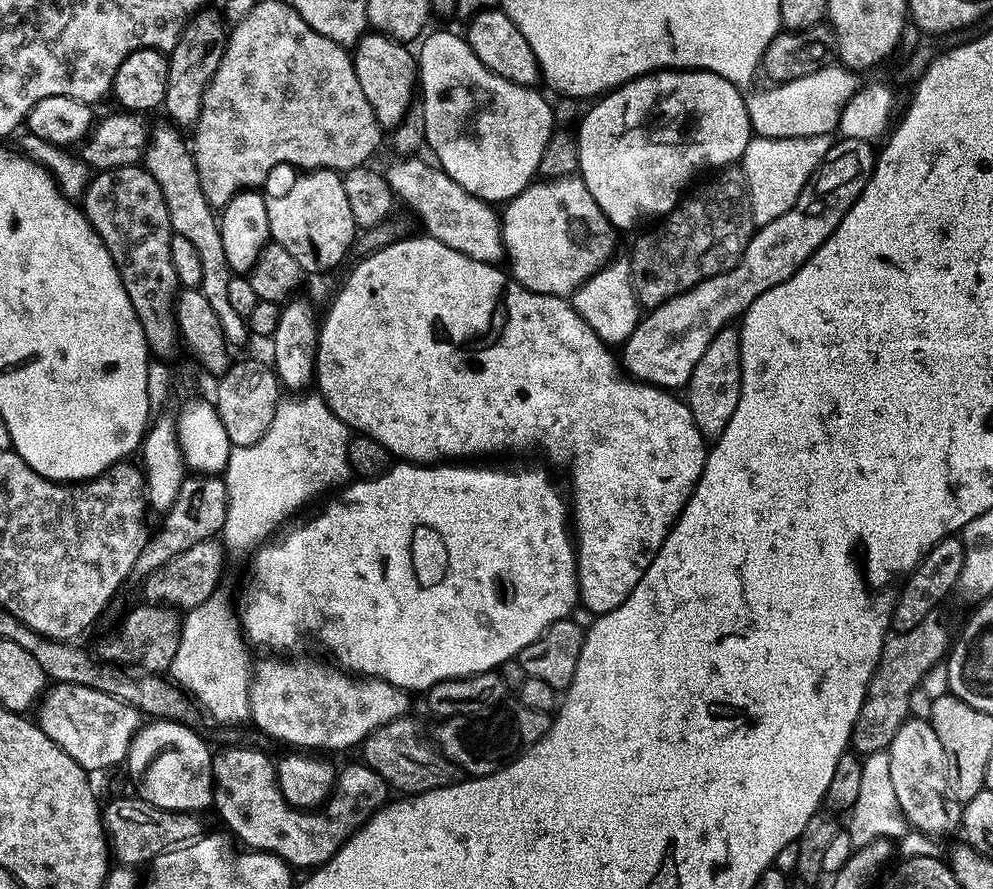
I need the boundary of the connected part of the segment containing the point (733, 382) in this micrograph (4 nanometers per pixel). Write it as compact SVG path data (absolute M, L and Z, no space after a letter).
M724 327L721 332L714 334L714 340L710 342L710 346L706 346L702 358L698 358L698 366L694 366L690 374L686 385L687 392L686 403L698 430L704 435L705 441L715 442L726 430L740 397L740 334L735 327Z

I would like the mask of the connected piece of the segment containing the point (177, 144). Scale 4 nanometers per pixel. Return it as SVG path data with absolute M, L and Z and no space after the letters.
M168 122L163 123L151 129L142 167L152 175L154 182L158 182L158 190L162 190L162 198L166 198L166 210L170 214L173 233L186 238L198 249L202 261L202 282L199 290L206 294L211 308L214 309L214 315L222 325L222 334L228 339L229 345L244 344L250 340L248 321L242 314L237 314L228 301L226 286L230 286L233 272L230 270L230 262L226 262L226 249L222 247L217 213L202 190L189 141L180 137L183 136L181 129Z

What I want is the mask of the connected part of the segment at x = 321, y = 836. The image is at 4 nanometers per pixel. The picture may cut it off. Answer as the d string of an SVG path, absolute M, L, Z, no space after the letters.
M224 748L212 757L212 802L214 812L224 819L229 833L245 849L257 852L273 852L278 858L288 863L293 870L315 870L328 860L358 829L372 817L373 812L389 803L390 789L378 773L370 770L363 762L348 764L336 774L336 785L332 793L319 808L305 810L295 808L286 798L282 798L282 790L276 784L276 766L273 757L268 757L256 748Z

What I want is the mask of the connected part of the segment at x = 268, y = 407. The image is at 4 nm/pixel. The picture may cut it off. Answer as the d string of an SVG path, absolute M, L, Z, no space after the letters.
M260 360L229 363L228 369L215 384L216 413L218 418L222 418L222 426L226 426L226 438L230 438L233 448L254 446L254 442L258 442L258 438L270 430L270 422L274 422L276 407L282 399L282 385L271 363L264 361L263 364Z

